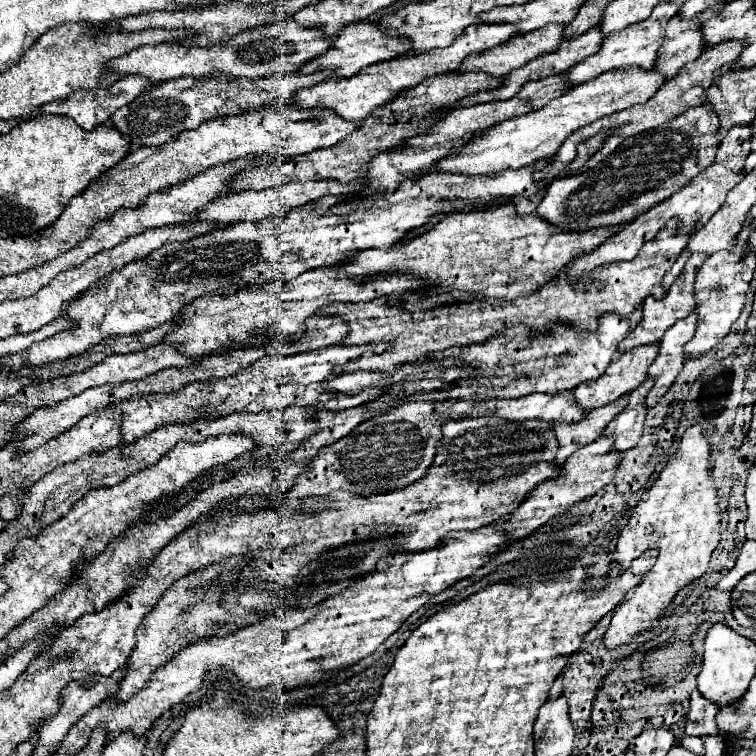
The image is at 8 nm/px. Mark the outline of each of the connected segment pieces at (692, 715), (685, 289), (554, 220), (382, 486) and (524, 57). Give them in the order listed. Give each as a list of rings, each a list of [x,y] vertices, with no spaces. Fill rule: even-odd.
[[[698,691],[692,693],[690,699],[690,713],[686,717],[686,735],[706,737],[706,735],[724,735],[716,725],[718,707],[704,699]]]
[[[692,255],[692,257],[688,259],[684,271],[676,277],[674,285],[668,289],[668,295],[666,295],[664,299],[658,301],[658,299],[654,299],[654,297],[648,297],[648,299],[644,301],[644,305],[642,305],[644,317],[642,317],[642,321],[638,323],[638,327],[628,335],[628,339],[620,343],[620,353],[628,351],[628,349],[632,349],[632,347],[644,345],[644,343],[658,343],[668,327],[672,327],[678,319],[684,319],[684,317],[688,317],[688,313],[694,311],[694,307],[696,307],[696,301],[694,301],[694,295],[692,295],[692,291],[694,291],[694,279],[696,279],[696,271],[700,271],[700,267],[704,265],[704,259],[708,259],[708,255]]]
[[[712,103],[688,109],[670,123],[646,131],[644,141],[636,135],[632,145],[618,147],[596,167],[554,179],[536,213],[564,231],[588,231],[626,223],[668,199],[704,171],[704,167],[714,163],[716,147],[720,147],[716,137],[718,127],[720,121]]]
[[[410,401],[358,425],[348,437],[318,451],[310,469],[296,479],[284,505],[298,509],[304,505],[306,497],[330,495],[340,489],[358,495],[374,495],[402,489],[418,481],[432,465],[438,441],[442,439],[442,421],[452,415],[472,417],[474,405],[470,401]]]
[[[550,23],[544,29],[530,31],[526,35],[518,35],[516,39],[512,39],[500,47],[494,47],[484,53],[468,57],[458,71],[460,73],[484,71],[490,75],[504,77],[504,75],[512,73],[516,67],[522,67],[524,63],[528,63],[540,55],[556,51],[556,47],[564,41],[564,27],[566,25],[562,25],[562,23]]]

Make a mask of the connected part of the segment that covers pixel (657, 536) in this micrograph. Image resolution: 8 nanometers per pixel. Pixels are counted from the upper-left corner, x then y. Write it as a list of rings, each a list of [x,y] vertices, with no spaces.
[[[700,425],[686,429],[678,453],[668,461],[660,473],[656,485],[644,491],[644,499],[638,503],[636,513],[622,529],[614,553],[618,571],[630,569],[632,561],[644,555],[648,549],[658,549],[658,561],[646,579],[626,595],[610,621],[610,631],[604,635],[606,649],[616,649],[632,643],[634,635],[652,631],[658,627],[658,619],[666,615],[676,593],[708,573],[710,555],[720,541],[720,513],[718,491],[710,473],[710,445]]]

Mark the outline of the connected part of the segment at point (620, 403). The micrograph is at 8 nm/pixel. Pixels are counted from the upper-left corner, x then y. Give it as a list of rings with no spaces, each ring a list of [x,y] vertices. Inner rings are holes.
[[[622,395],[620,399],[616,399],[616,401],[612,401],[612,403],[604,405],[604,407],[588,411],[586,419],[578,421],[578,423],[556,423],[554,431],[556,431],[558,443],[560,443],[556,465],[564,463],[564,459],[568,459],[568,455],[576,453],[580,447],[596,441],[604,433],[606,425],[620,411],[624,411],[624,407],[628,405],[628,397],[630,395]]]

